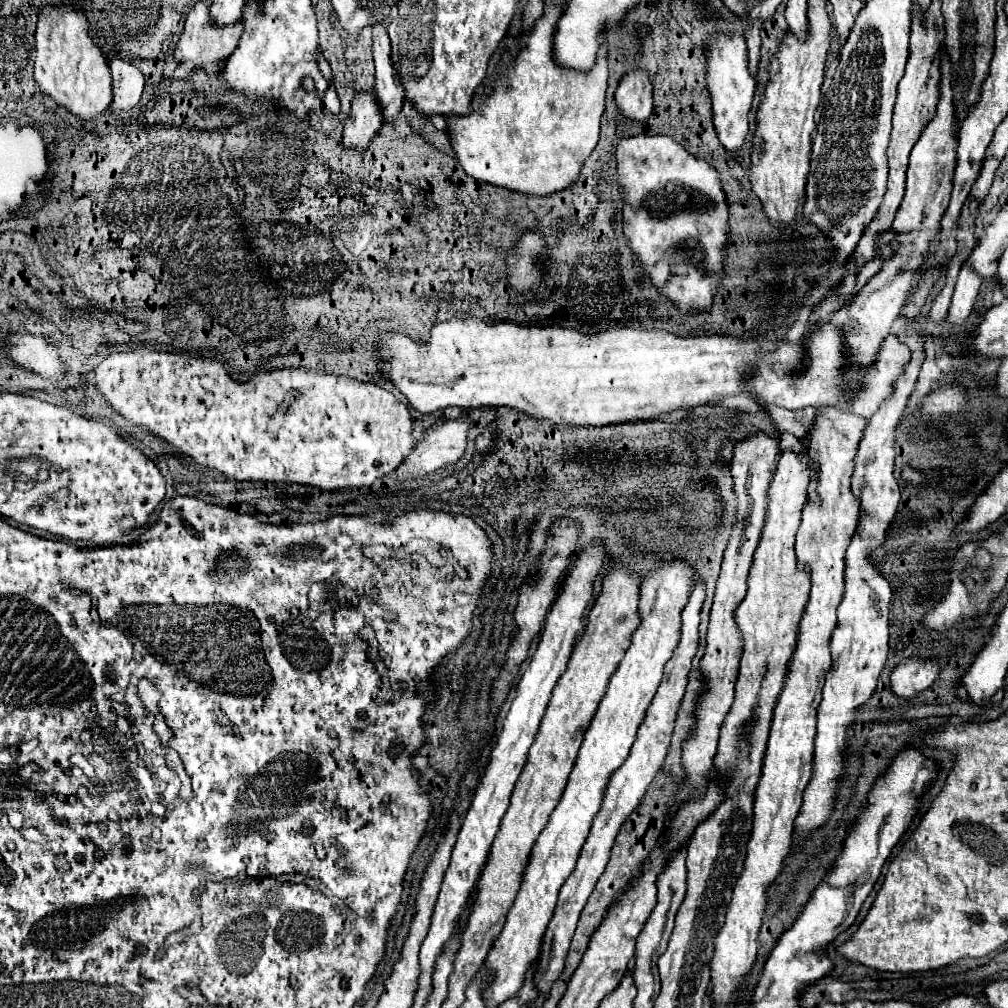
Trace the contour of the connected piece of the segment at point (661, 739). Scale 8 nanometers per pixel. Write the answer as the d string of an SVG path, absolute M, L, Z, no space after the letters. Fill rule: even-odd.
M697 582L695 588L691 590L687 606L681 612L681 640L679 640L677 648L673 650L671 660L665 664L663 680L657 688L657 694L655 694L655 698L649 706L647 714L645 714L645 720L641 722L641 726L637 730L637 738L631 746L629 758L621 764L621 768L617 768L613 772L613 776L609 780L609 788L605 790L601 810L597 812L593 826L591 826L591 832L589 832L589 836L587 836L587 840L581 848L577 866L559 892L557 908L555 908L555 914L553 914L547 930L545 930L541 954L539 954L541 968L537 968L537 988L541 988L543 1000L549 996L549 988L553 986L553 980L557 980L557 976L561 976L561 972L563 972L565 958L567 958L569 944L571 944L571 938L573 938L575 928L577 928L579 914L581 914L589 894L593 892L595 882L599 880L599 876L605 870L611 846L615 842L615 836L617 836L621 824L639 806L647 786L651 784L651 780L655 778L655 774L663 766L663 760L665 760L665 754L667 754L667 748L669 748L669 742L671 742L671 732L673 732L673 726L675 726L675 714L677 714L679 702L681 702L685 686L687 686L687 674L691 670L691 658L697 652L697 626L699 626L699 610L703 606L703 600L705 600L705 586L703 586L703 582Z

